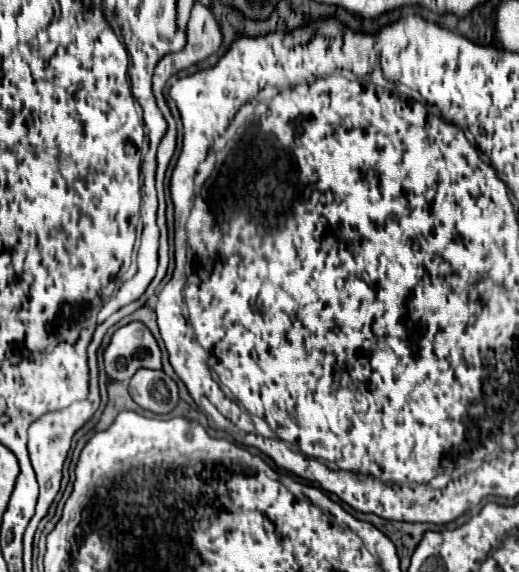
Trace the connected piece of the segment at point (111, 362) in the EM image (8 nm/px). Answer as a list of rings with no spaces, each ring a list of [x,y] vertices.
[[[134,321],[114,333],[104,351],[104,365],[110,379],[128,383],[140,367],[162,369],[162,351],[152,331],[144,323]]]

